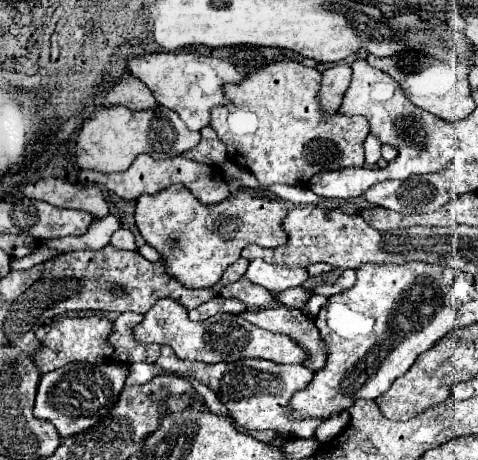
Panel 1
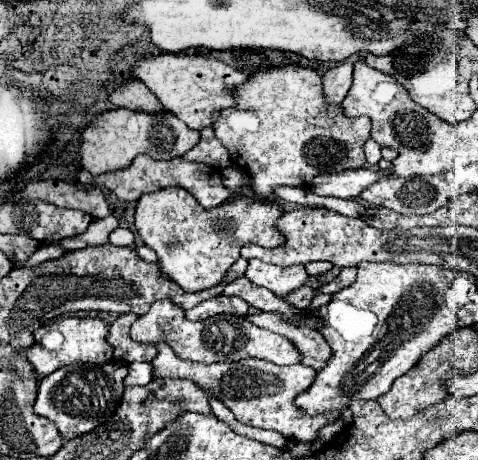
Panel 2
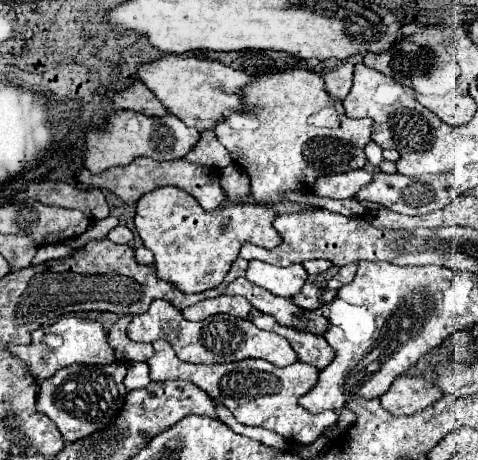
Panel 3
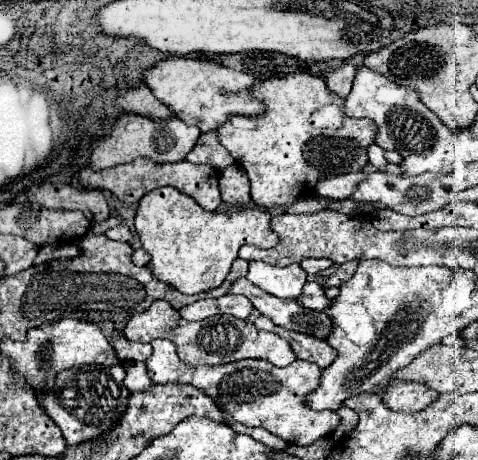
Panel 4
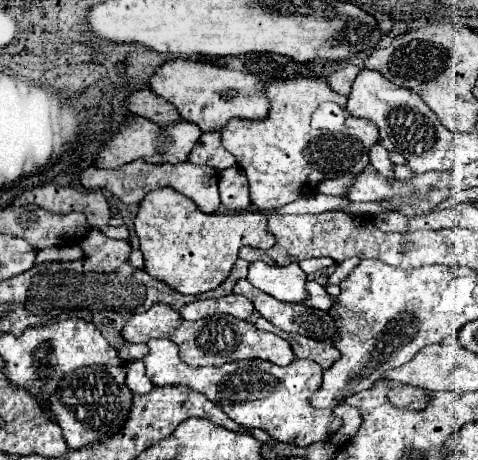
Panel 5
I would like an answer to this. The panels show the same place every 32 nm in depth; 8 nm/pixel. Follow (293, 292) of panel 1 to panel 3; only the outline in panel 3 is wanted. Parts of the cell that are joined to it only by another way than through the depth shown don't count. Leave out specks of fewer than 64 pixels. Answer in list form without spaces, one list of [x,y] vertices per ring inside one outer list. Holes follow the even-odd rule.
[[[306,282],[306,284],[300,288],[300,292],[298,292],[296,296],[292,296],[290,300],[292,300],[296,306],[300,306],[300,308],[310,310],[310,308],[320,308],[320,306],[322,306],[318,298],[320,298],[320,288],[316,288],[314,284]]]

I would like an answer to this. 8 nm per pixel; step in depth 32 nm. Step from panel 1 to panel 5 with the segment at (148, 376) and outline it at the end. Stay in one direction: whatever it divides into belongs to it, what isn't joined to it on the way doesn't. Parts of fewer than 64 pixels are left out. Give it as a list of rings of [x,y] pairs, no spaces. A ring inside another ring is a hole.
[[[138,360],[138,362],[128,362],[124,366],[126,370],[126,386],[134,392],[134,394],[142,394],[142,392],[148,392],[150,390],[150,380],[144,372],[144,364]]]

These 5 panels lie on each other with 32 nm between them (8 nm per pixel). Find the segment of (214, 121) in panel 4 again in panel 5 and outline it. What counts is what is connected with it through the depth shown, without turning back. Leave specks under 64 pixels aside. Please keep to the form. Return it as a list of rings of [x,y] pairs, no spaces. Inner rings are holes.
[[[174,58],[164,62],[148,80],[152,92],[168,100],[178,114],[196,124],[202,132],[222,130],[230,118],[250,118],[260,120],[268,114],[268,100],[262,92],[262,82],[254,82],[250,74],[220,68],[200,60],[182,60]]]

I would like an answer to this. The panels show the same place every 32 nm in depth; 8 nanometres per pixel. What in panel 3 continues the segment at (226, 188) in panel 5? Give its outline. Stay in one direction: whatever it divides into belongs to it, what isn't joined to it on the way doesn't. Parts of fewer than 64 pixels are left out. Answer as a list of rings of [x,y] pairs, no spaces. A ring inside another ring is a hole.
[[[230,164],[222,170],[220,184],[230,202],[250,200],[250,178],[242,168],[236,168],[236,164]]]

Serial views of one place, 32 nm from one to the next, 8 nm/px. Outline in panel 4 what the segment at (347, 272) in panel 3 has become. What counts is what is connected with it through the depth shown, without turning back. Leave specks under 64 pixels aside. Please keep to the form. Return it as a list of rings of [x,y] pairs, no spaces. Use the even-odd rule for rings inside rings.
[[[352,260],[352,262],[348,262],[348,264],[338,266],[336,274],[326,282],[326,286],[340,286],[340,284],[344,284],[346,280],[352,278],[352,274],[356,272],[356,266],[358,266],[358,260]]]

